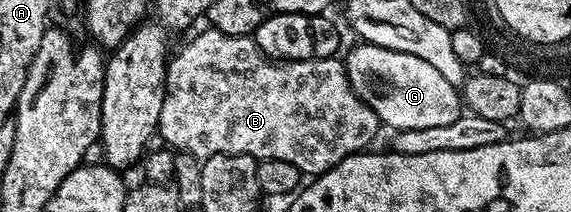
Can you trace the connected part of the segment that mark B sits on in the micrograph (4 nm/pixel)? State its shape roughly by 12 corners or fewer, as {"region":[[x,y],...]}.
{"region":[[207,27],[167,63],[175,153],[318,175],[381,130],[338,56]]}

